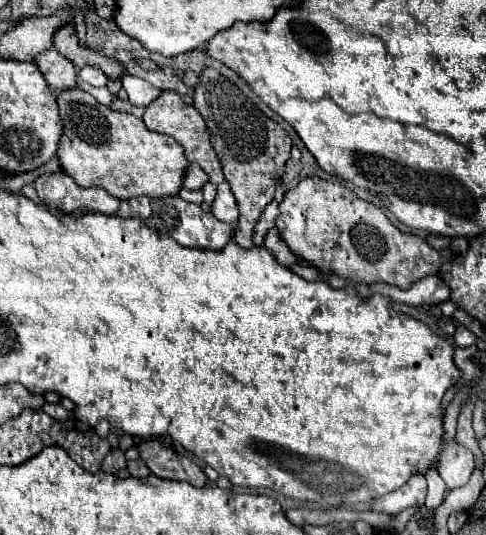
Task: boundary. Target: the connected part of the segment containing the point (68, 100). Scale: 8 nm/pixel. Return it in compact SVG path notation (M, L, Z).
M83 89L57 93L57 105L65 125L57 157L67 175L81 187L101 187L111 197L127 201L147 195L151 199L179 195L189 161L183 147L169 135L153 133L131 113L119 113L101 103Z

